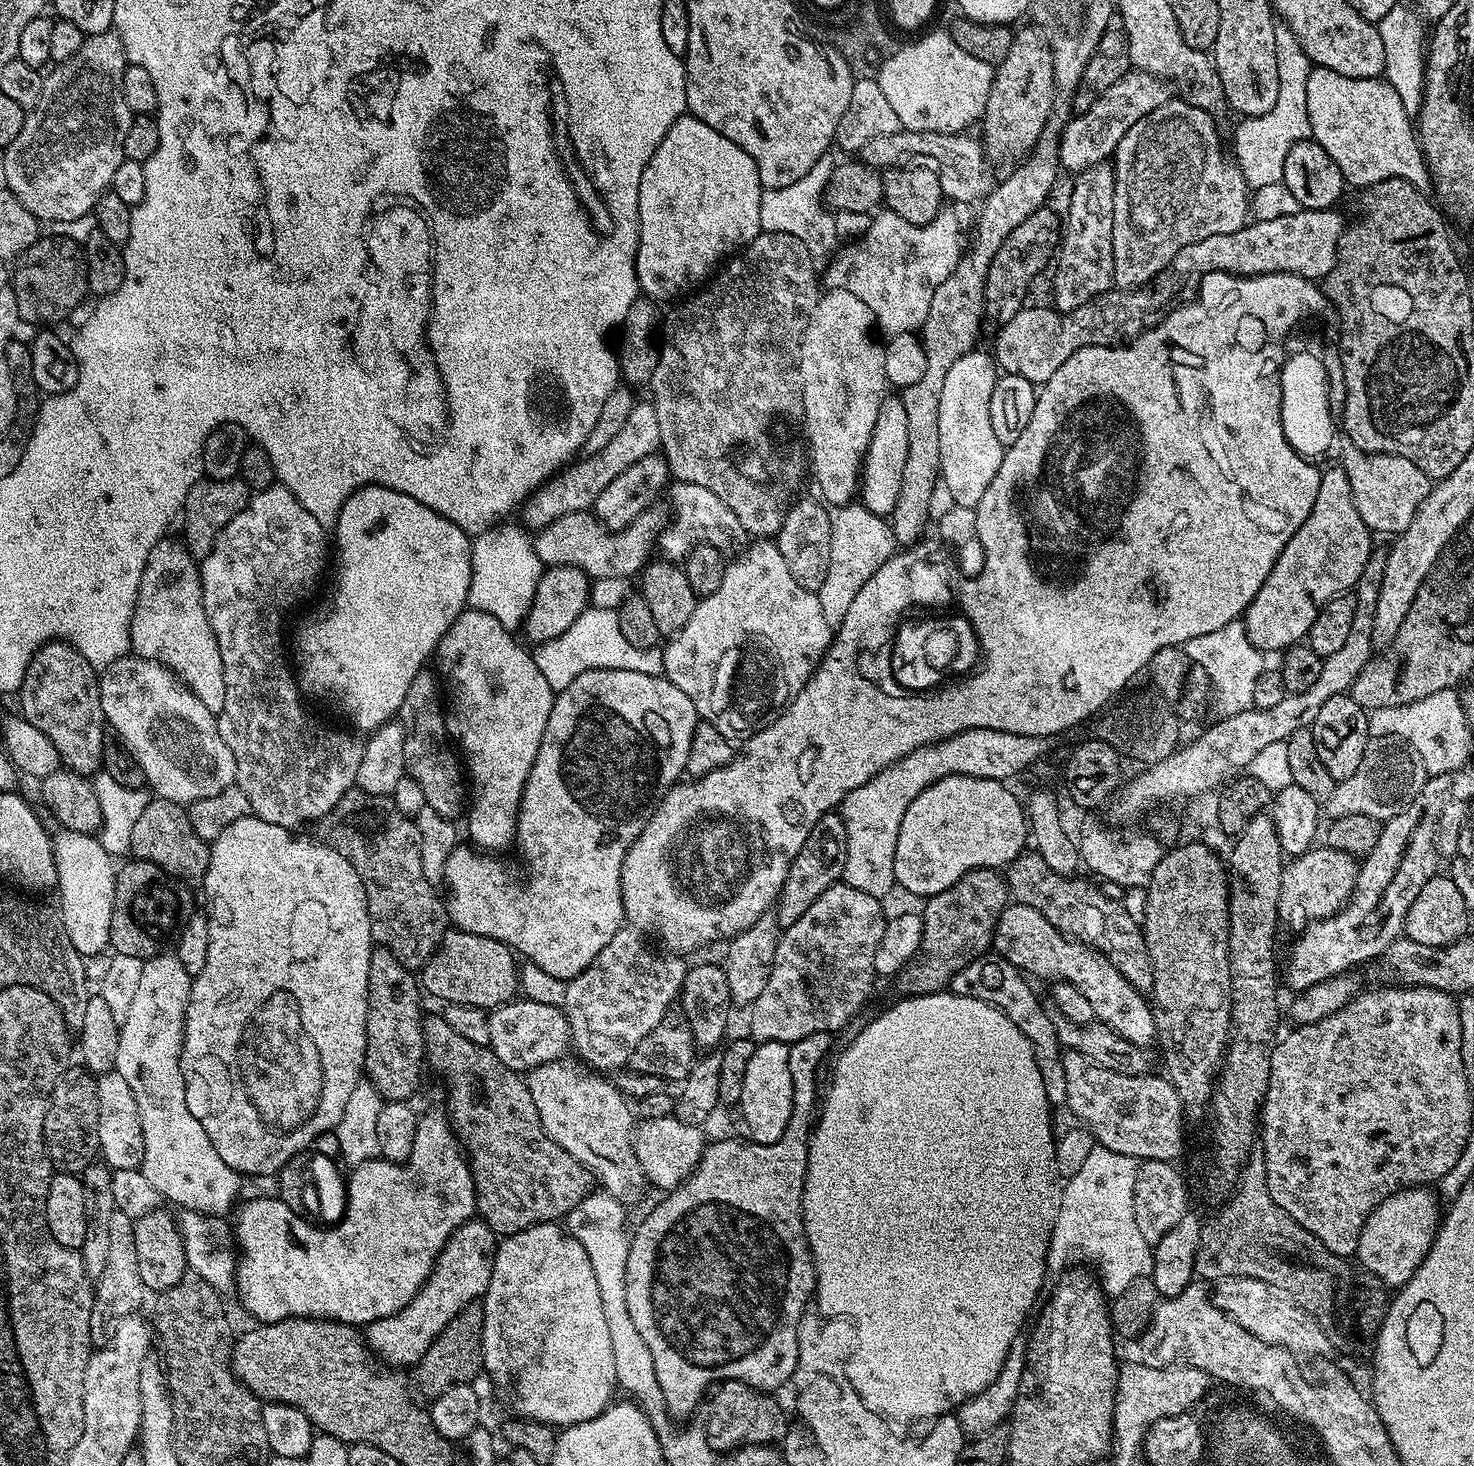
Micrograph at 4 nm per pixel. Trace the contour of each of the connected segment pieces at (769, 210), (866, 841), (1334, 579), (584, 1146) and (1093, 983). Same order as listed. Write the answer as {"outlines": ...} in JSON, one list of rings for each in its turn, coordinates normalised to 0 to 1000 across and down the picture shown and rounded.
{"outlines":[[[[564,106],[555,108],[547,119],[547,121],[541,121],[536,127],[530,128],[518,129],[516,145],[515,147],[516,156],[522,159],[536,159],[546,166],[550,171],[550,178],[554,186],[560,185],[562,178],[566,174],[570,164],[569,165],[569,154],[566,149],[566,147],[558,138],[559,128],[562,126],[562,122],[566,114],[566,109]]],[[[655,498],[653,501],[646,502],[644,505],[638,505],[635,508],[629,508],[627,510],[615,514],[603,524],[599,524],[595,529],[590,531],[582,539],[577,539],[569,552],[574,563],[574,591],[571,598],[572,602],[579,604],[579,607],[585,607],[585,610],[602,612],[604,606],[609,605],[607,599],[607,577],[609,577],[609,565],[612,563],[612,557],[614,557],[617,547],[626,542],[634,533],[642,529],[653,528],[661,531],[672,531],[672,532],[686,533],[686,529],[695,527],[702,518],[706,518],[711,513],[712,503],[697,502],[696,501],[685,501],[680,498]]],[[[910,318],[898,319],[894,340],[891,340],[891,348],[889,348],[889,353],[881,359],[878,367],[872,370],[870,378],[866,379],[864,389],[862,389],[862,394],[856,397],[856,401],[848,411],[844,417],[843,425],[847,437],[857,446],[862,445],[870,445],[877,439],[881,439],[887,435],[889,427],[891,427],[891,422],[894,422],[896,414],[902,408],[908,407],[910,404],[917,404],[924,394],[924,389],[927,389],[927,383],[930,381],[932,372],[932,364],[924,356],[924,351],[919,345],[919,337],[916,334],[916,326],[913,326],[913,321]]],[[[385,722],[374,723],[372,726],[362,729],[357,734],[360,749],[362,749],[362,754],[365,757],[365,763],[367,768],[369,769],[369,773],[376,779],[379,779],[379,782],[381,782],[381,784],[387,786],[393,794],[396,795],[406,806],[406,810],[413,816],[416,816],[419,821],[424,823],[431,821],[436,817],[437,810],[440,810],[440,806],[437,802],[429,781],[429,754],[414,737],[408,737],[406,735],[408,733],[406,733],[401,728],[397,727],[393,722]]],[[[685,616],[676,630],[673,643],[680,655],[698,666],[728,671],[739,683],[739,686],[742,686],[744,696],[761,708],[777,714],[784,709],[784,698],[780,680],[767,673],[767,670],[756,662],[754,657],[747,649],[722,638],[717,633],[712,632],[712,629],[706,622],[701,621],[701,618]]]]}

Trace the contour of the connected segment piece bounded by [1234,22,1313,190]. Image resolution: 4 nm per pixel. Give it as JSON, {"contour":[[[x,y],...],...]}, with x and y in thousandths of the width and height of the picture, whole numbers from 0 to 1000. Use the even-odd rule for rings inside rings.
{"contour":[[[870,15],[866,16],[864,20],[864,31],[867,42],[867,67],[864,72],[859,75],[859,78],[842,81],[842,85],[839,87],[837,108],[849,130],[870,123],[872,105],[875,105],[875,100],[890,92],[889,80],[886,78],[886,56],[891,44],[883,34],[881,26]]]}

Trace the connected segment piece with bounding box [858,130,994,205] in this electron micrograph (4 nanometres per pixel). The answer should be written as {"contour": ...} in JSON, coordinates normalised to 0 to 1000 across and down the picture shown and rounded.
{"contour":[[[611,89],[593,94],[588,97],[582,106],[591,115],[602,116],[603,115],[633,115],[639,124],[639,130],[644,137],[649,136],[651,139],[659,139],[667,137],[673,130],[674,113],[668,104],[667,98],[659,91],[628,91]]]}

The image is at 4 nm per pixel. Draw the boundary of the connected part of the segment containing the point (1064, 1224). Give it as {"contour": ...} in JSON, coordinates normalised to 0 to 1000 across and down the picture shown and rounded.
{"contour":[[[746,782],[739,784],[734,798],[726,803],[719,814],[719,825],[711,851],[712,868],[719,869],[725,864],[734,864],[737,861],[744,862],[746,864],[746,875],[754,885],[761,883],[761,880],[764,880],[764,877],[770,873],[781,871],[782,849],[775,844],[775,839],[772,839],[772,831],[769,831],[769,808],[773,797],[773,794],[768,789],[756,787],[756,784]]]}

